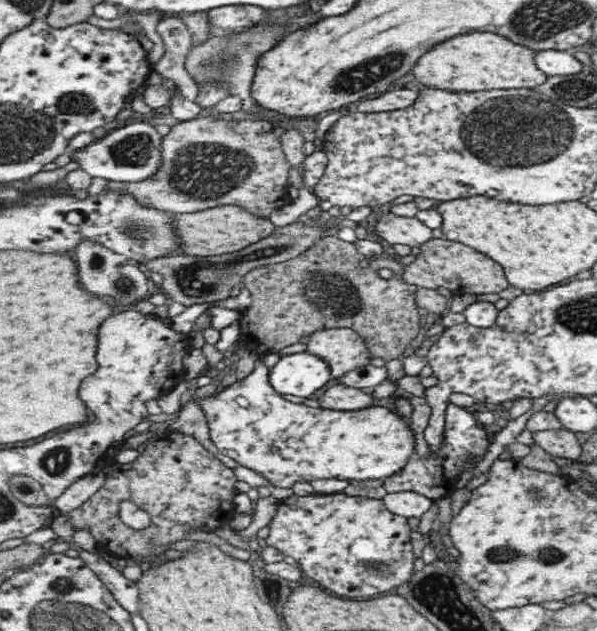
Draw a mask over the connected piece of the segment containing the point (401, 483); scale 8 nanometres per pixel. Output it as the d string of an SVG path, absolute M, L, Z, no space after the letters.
M450 404L445 411L445 441L444 448L439 452L430 452L426 458L416 457L410 459L410 463L397 474L385 479L382 485L389 493L397 491L415 491L426 495L431 501L449 497L456 490L456 485L462 472L464 463L471 458L482 459L489 449L492 439L487 439L482 426L476 417L476 409L469 409Z

